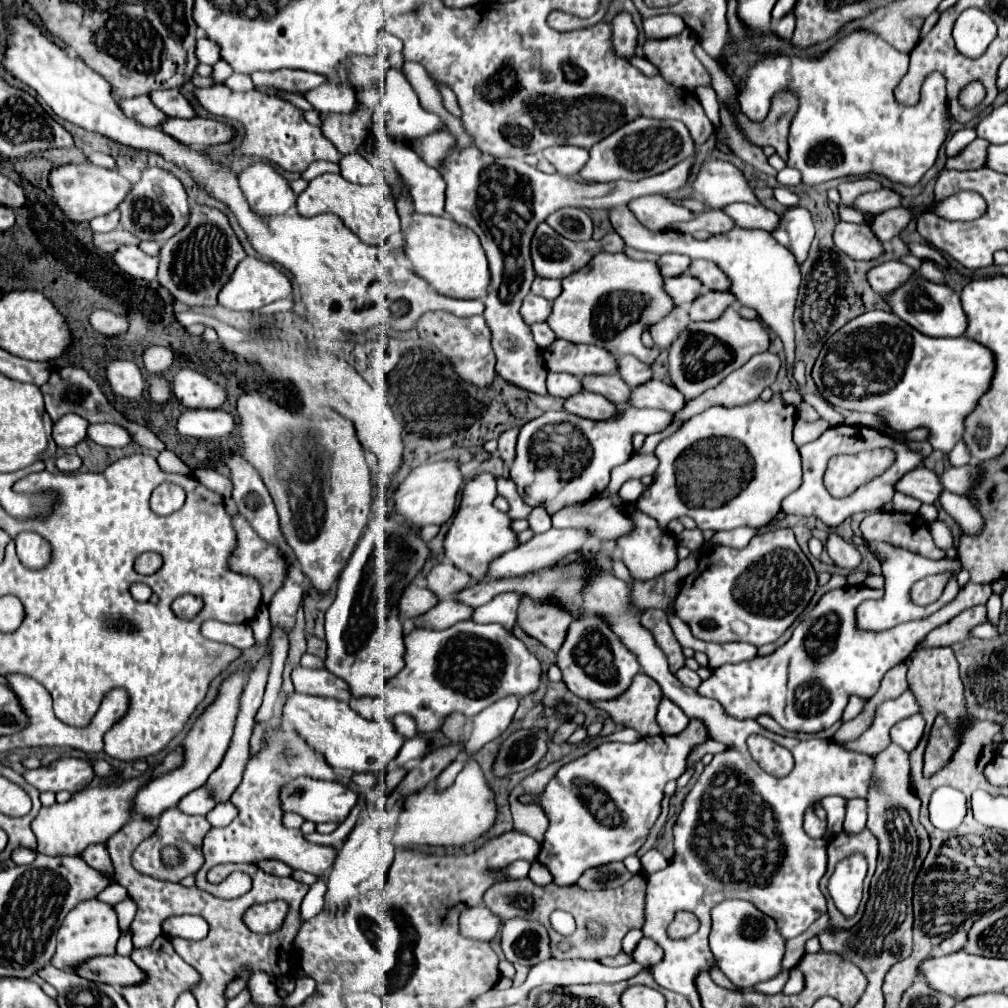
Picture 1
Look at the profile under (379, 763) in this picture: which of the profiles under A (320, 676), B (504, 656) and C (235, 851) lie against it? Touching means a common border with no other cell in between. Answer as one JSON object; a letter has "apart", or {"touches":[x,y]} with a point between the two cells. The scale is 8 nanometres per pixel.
{"A":{"touches":[320,696]},"B":{"touches":[359,713]},"C":{"touches":[319,753]}}

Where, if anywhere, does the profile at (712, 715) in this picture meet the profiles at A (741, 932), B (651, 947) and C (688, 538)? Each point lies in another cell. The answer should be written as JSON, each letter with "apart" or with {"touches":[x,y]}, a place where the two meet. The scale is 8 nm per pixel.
{"A":{"touches":[750,903]},"B":{"touches":[660,947]},"C":"apart"}

